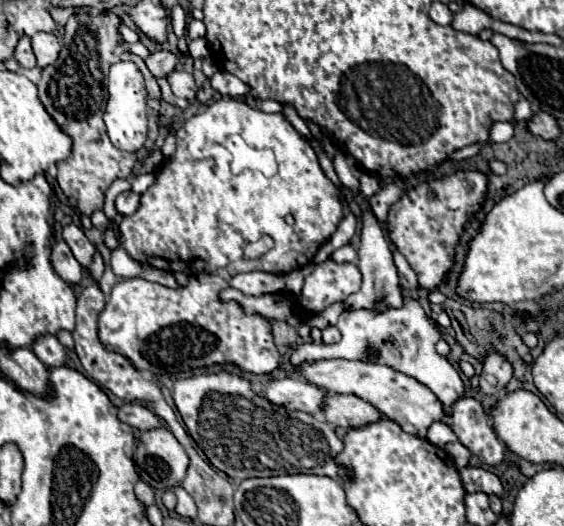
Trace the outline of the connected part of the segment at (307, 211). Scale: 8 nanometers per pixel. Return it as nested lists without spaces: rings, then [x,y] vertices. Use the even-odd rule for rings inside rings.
[[[223,97],[223,99],[215,101],[213,105],[209,105],[203,113],[197,113],[191,119],[187,119],[183,123],[183,127],[177,129],[175,137],[177,137],[177,151],[175,151],[175,155],[161,163],[161,167],[155,171],[155,177],[157,177],[155,183],[141,195],[139,209],[133,215],[123,217],[123,223],[119,225],[121,247],[129,253],[129,257],[133,261],[149,265],[149,267],[155,267],[155,269],[161,269],[161,271],[169,271],[169,273],[181,271],[185,275],[195,275],[195,273],[237,275],[237,273],[249,273],[249,271],[267,271],[267,273],[275,273],[275,275],[285,275],[285,273],[289,273],[289,271],[293,271],[297,267],[305,267],[305,265],[313,263],[313,257],[319,251],[319,247],[329,237],[333,237],[333,233],[337,231],[337,225],[343,219],[343,205],[341,205],[341,199],[339,199],[339,191],[331,183],[331,179],[323,173],[313,147],[295,131],[295,127],[285,119],[283,113],[265,113],[261,109],[255,109],[255,107],[247,105],[241,99]],[[271,157],[277,163],[277,171],[261,171],[261,163],[259,161],[271,161]],[[263,235],[271,235],[273,237],[273,241],[275,241],[273,247],[265,255],[261,255],[259,259],[245,261],[243,259],[243,247],[247,243],[259,241]]]

